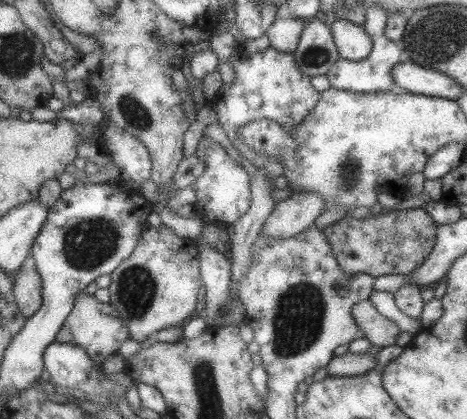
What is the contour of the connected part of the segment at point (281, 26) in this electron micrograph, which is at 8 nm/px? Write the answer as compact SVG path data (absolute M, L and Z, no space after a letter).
M301 18L274 19L264 34L268 37L271 48L289 53L296 48L303 26L305 23Z

